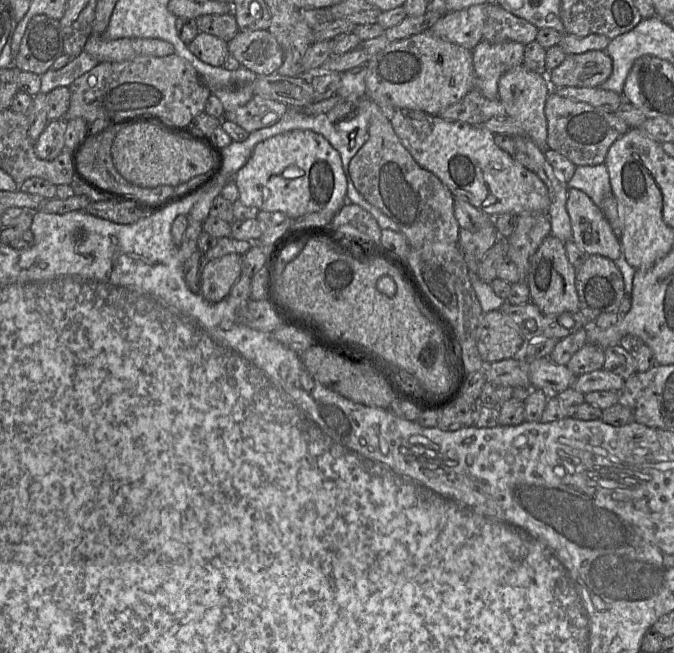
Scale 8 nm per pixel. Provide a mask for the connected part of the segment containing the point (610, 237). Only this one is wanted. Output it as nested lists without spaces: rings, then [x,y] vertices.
[[[569,188],[566,209],[570,217],[572,240],[588,255],[616,261],[621,255],[620,239],[614,234],[602,210],[584,192]]]

